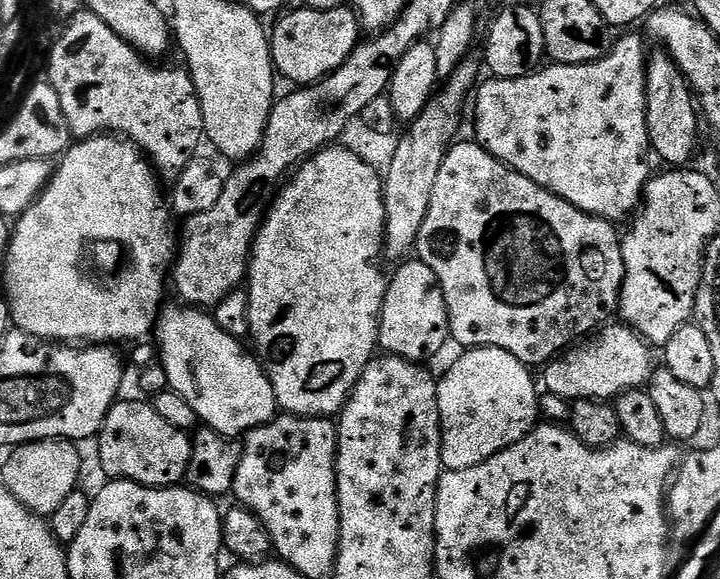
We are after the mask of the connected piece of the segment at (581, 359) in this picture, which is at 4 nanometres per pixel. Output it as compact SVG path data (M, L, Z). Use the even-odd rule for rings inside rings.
M623 323L599 329L591 338L577 343L543 369L542 388L545 393L557 395L569 402L577 400L615 401L617 396L632 388L644 388L654 371L653 349L634 331Z

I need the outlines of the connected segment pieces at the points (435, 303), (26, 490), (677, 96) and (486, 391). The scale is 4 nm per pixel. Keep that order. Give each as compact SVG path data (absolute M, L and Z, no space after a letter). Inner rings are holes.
M418 258L405 259L397 268L400 269L393 276L391 273L382 302L378 344L387 355L423 365L450 344L446 298L434 270L430 270L430 266L426 266Z
M33 440L30 444L19 445L7 453L8 461L4 464L2 478L30 511L45 518L51 517L58 506L66 499L66 494L77 491L80 480L80 452L75 443L70 440Z
M663 50L647 57L646 71L646 126L648 142L653 153L656 152L668 166L684 166L696 152L696 139L699 138L702 120L698 115L698 100L682 70Z
M469 348L459 354L437 383L441 462L449 472L470 470L470 466L478 466L494 458L494 454L522 442L541 419L541 393L529 365L497 348Z

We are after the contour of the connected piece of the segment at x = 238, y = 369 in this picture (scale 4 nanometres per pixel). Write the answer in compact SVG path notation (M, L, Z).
M191 306L180 308L165 307L158 317L154 337L160 343L159 363L164 366L168 387L173 392L182 394L190 407L194 409L197 421L205 428L212 428L218 434L233 438L243 437L254 428L269 424L278 415L278 405L274 386L265 372L263 363L251 351L243 348L237 337L226 334L218 322L207 311Z

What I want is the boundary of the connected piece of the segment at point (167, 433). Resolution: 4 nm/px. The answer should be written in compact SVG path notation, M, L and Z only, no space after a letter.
M119 401L106 414L98 437L100 468L112 480L132 480L147 488L174 488L188 475L189 433L170 426L145 401Z

